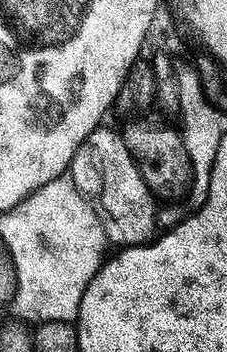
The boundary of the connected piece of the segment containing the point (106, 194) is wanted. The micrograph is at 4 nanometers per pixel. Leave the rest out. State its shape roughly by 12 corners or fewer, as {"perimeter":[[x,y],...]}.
{"perimeter":[[100,128],[69,176],[108,243],[156,237],[157,199],[122,133]]}

